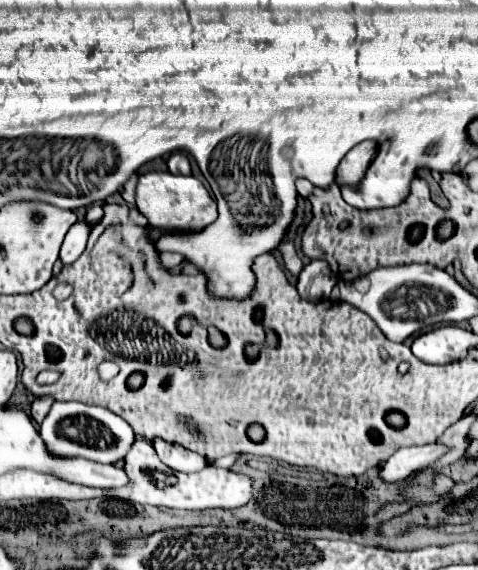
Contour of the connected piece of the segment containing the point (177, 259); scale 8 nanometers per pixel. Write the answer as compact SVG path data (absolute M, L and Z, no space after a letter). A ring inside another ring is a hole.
M161 252L161 262L169 270L173 270L173 268L177 268L177 266L181 266L185 262L185 256L183 254L177 254L177 252Z

